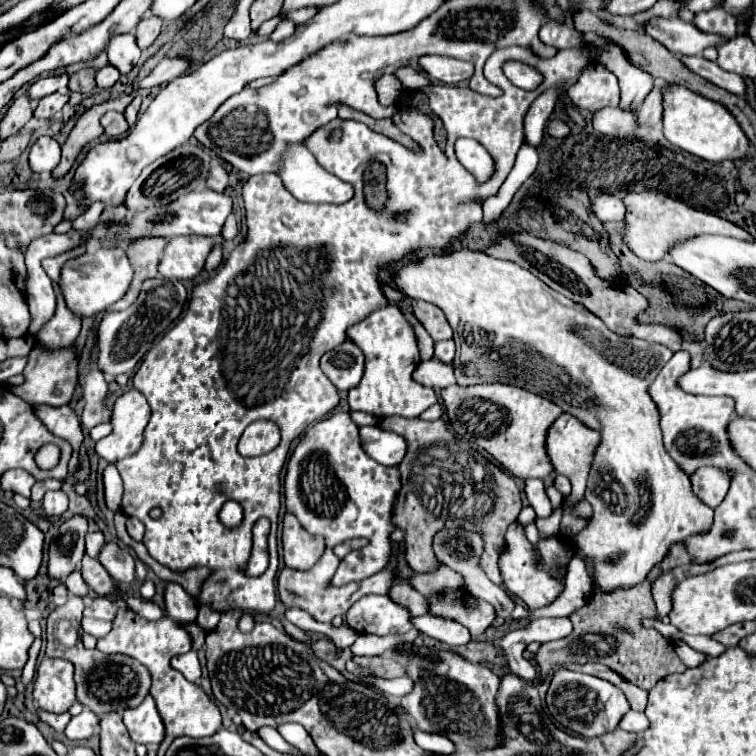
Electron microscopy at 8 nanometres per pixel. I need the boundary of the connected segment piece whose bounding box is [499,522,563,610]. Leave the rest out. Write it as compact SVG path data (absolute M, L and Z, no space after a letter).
M513 522L505 534L505 548L503 548L503 554L499 558L501 562L501 570L503 570L503 580L505 580L505 588L515 594L519 600L523 600L531 610L539 610L539 608L545 608L549 606L551 602L555 602L561 592L563 592L563 584L561 582L555 582L547 570L541 566L537 568L535 566L535 550L533 546L529 544L529 540L525 538L525 532L523 532L523 526L519 522Z

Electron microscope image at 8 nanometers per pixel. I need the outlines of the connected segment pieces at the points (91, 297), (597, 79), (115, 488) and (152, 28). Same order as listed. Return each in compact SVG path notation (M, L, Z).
M101 248L95 256L83 254L67 260L65 266L61 268L57 286L65 298L67 308L77 316L85 318L85 316L97 316L105 312L119 298L123 298L131 284L131 278L133 278L133 270L123 248Z
M589 64L581 80L572 86L572 91L568 91L568 97L577 108L585 108L591 112L605 106L617 106L619 104L617 78L611 72L603 70L603 66Z
M107 466L103 472L103 484L105 502L111 512L117 512L121 508L121 498L123 498L123 482L115 466Z
M145 14L141 18L141 22L137 26L137 44L139 44L141 50L151 46L157 40L157 36L161 32L161 26L163 26L163 20L155 14Z

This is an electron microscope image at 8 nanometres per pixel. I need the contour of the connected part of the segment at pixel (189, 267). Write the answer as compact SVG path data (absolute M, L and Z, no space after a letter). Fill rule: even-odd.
M171 238L159 262L159 274L169 280L193 280L205 268L205 258L211 252L211 246L215 246L211 238Z

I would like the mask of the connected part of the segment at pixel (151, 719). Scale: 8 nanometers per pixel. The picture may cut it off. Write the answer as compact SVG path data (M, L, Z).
M147 696L143 704L137 706L135 710L125 710L123 722L133 742L137 744L151 744L151 742L161 744L161 740L165 738L165 726L151 696Z

